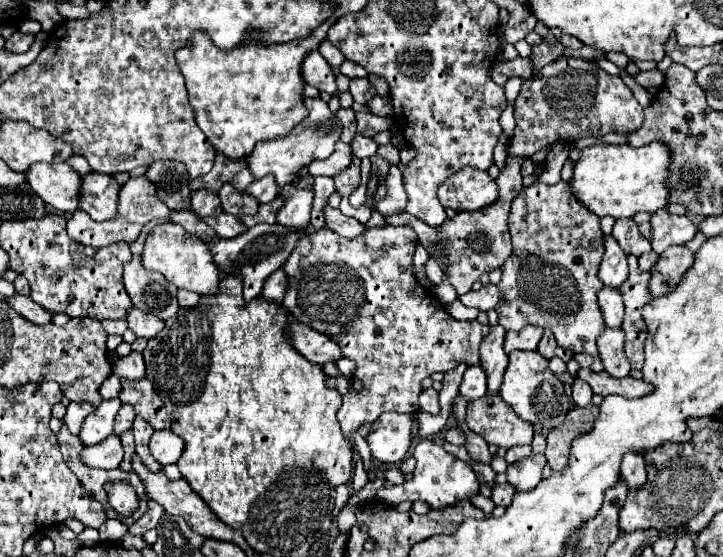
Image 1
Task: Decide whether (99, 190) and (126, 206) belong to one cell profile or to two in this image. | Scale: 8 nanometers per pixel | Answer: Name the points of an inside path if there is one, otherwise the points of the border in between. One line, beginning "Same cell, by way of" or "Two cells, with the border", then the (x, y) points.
Two cells, with the border (79, 208), (87, 212), (97, 222), (112, 220), (117, 215), (116, 207), (120, 187)

